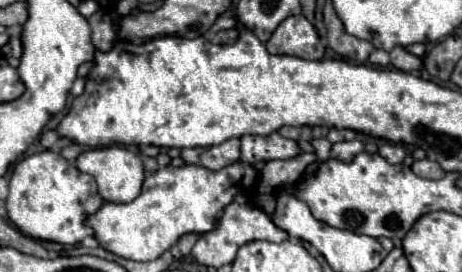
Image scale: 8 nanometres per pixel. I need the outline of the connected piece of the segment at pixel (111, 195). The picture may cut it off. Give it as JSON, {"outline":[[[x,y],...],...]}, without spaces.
{"outline":[[[106,146],[106,148],[94,148],[86,150],[76,158],[76,168],[80,172],[86,172],[94,176],[98,184],[98,194],[108,200],[108,202],[130,202],[138,196],[142,190],[142,180],[144,180],[144,164],[138,154],[132,154],[126,148],[120,146]]]}

